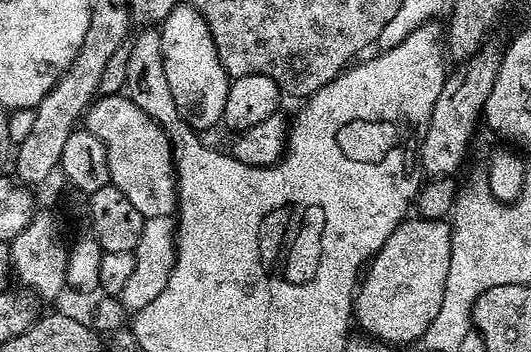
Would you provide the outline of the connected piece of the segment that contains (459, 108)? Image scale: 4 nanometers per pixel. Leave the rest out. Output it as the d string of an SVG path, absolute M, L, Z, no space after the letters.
M480 48L468 61L452 68L447 74L447 81L433 103L431 118L423 136L423 145L419 148L419 160L424 170L431 175L455 175L467 157L467 148L471 145L471 136L475 133L475 124L480 124L488 108L493 83L505 65L505 53L499 49Z

